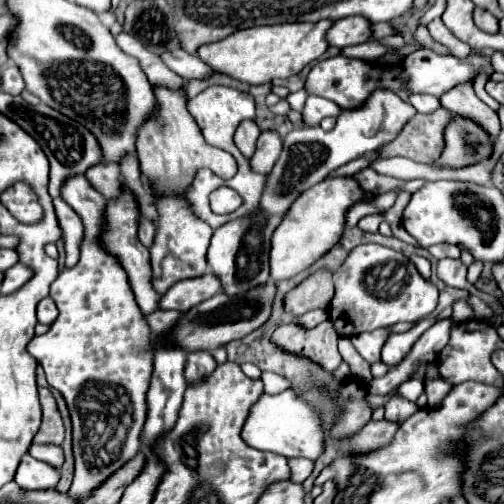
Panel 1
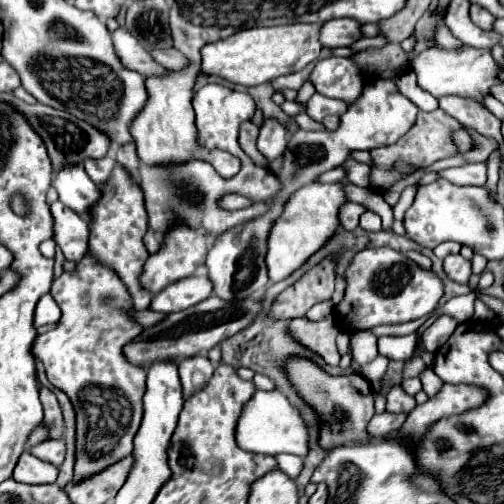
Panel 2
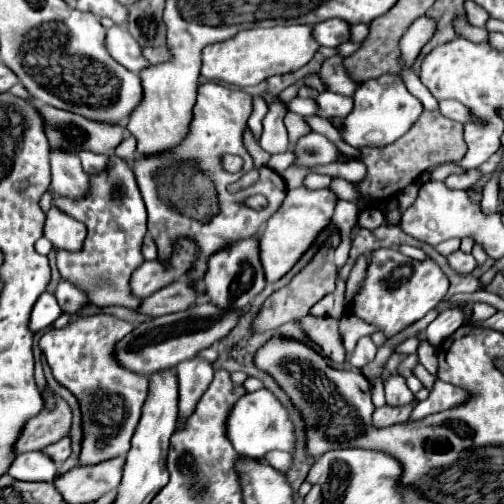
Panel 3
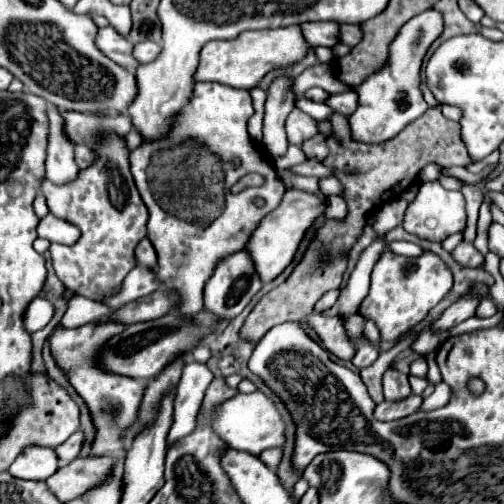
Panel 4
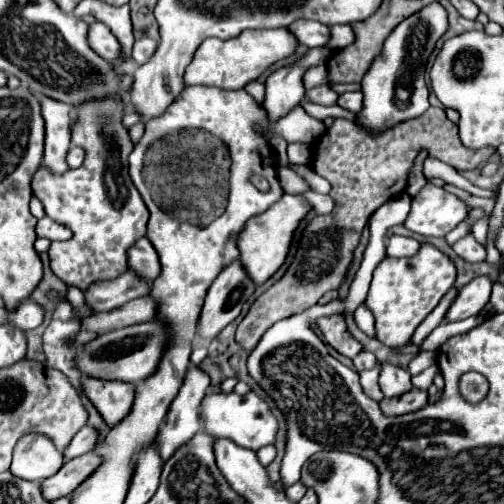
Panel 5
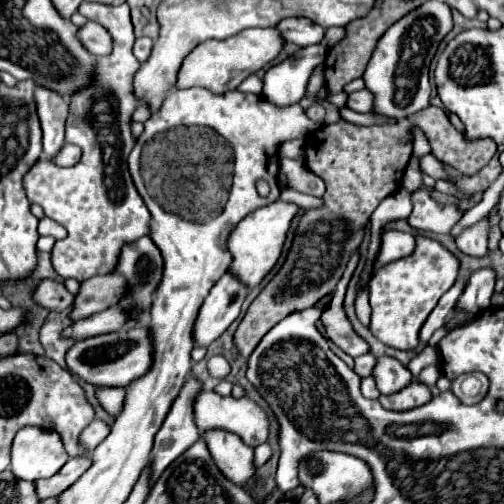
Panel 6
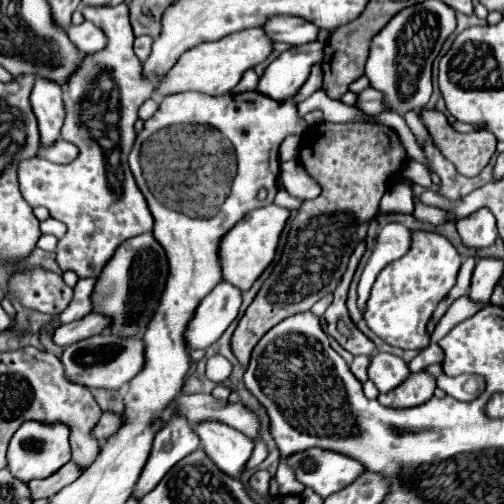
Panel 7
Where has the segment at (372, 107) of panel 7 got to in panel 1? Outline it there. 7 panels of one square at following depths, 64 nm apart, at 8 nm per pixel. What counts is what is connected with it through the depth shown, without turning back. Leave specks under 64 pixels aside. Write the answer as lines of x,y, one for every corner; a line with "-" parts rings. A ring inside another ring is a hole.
308,96
306,106
302,110
302,116
304,116
304,122
308,126
318,126
322,118
338,116
340,112
342,112
342,108
338,104
334,104
332,100
326,100
320,96

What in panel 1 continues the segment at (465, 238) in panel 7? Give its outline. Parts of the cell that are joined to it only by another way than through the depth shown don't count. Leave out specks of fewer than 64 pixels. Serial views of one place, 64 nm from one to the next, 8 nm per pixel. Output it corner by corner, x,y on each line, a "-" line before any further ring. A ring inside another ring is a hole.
444,258
438,262
438,278
444,280
448,286
454,288
468,288
468,280
466,280
466,272
468,268
462,264
460,258

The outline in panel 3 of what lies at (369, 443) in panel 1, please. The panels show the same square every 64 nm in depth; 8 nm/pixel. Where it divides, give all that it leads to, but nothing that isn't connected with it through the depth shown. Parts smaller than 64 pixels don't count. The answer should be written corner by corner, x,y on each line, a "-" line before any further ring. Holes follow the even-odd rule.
414,400
412,404
404,404
404,406
388,406
388,404
384,404
384,406
374,410
374,422
378,426
392,426
392,424
406,422
416,404
418,404
418,400

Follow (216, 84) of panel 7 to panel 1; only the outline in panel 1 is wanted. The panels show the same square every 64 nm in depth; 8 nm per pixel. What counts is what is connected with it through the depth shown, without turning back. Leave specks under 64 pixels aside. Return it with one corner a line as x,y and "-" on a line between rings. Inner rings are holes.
320,20
316,24
276,24
276,26
256,26
248,30
234,32
232,36
204,44
198,48
198,58
206,62
214,72
226,74
234,80
246,84
264,84
276,78
288,78
298,74
306,64
318,60
328,42
324,40
324,32
328,30
330,20

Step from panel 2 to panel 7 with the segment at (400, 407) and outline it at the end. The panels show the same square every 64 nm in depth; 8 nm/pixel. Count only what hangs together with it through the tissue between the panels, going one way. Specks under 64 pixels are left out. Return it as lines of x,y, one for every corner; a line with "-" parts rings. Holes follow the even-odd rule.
374,354
368,366
368,378
376,384
380,392
396,388
410,374
408,364
394,354

